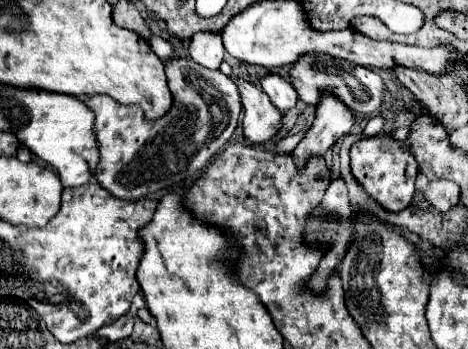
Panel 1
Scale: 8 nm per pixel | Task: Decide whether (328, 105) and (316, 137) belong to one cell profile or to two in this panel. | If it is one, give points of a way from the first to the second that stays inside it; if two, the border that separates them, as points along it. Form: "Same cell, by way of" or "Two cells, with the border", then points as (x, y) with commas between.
Same cell, by way of (316, 135)

